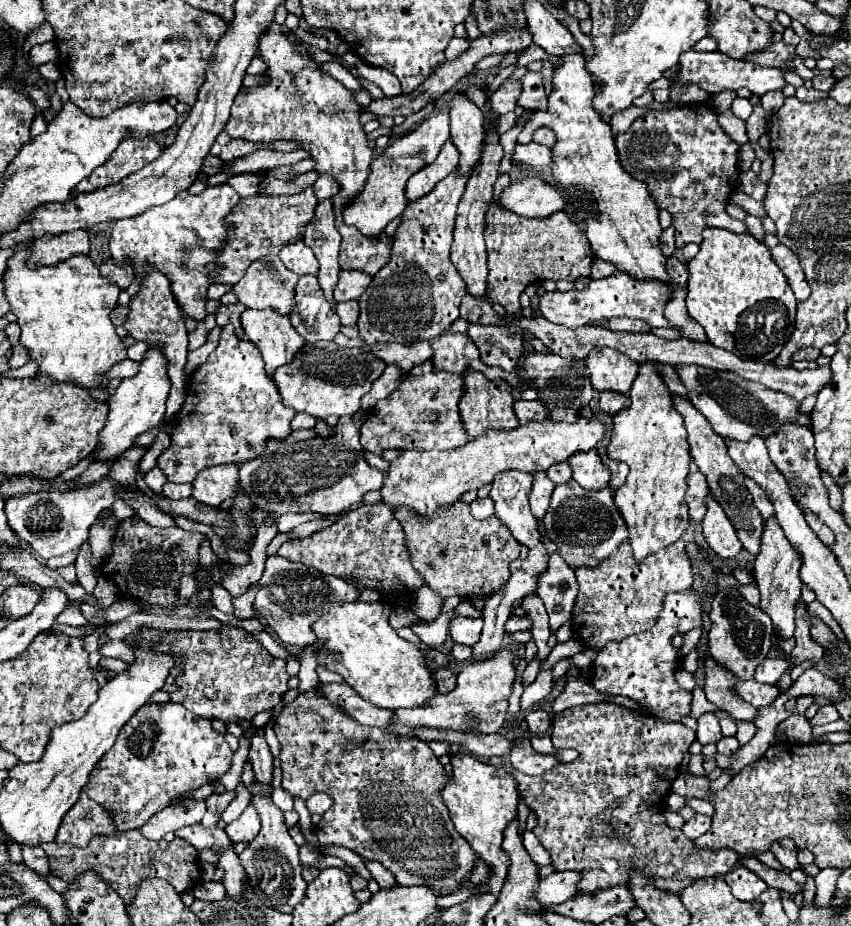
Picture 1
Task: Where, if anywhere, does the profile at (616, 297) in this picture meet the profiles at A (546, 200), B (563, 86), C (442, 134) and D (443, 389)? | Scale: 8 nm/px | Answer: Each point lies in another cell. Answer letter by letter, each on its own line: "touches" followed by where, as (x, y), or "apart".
A: apart
B: touches (660, 282)
C: apart
D: apart

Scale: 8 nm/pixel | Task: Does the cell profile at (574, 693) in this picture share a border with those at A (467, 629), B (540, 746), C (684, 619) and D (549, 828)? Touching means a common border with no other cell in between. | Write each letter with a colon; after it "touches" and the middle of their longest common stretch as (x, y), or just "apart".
A: apart
B: apart
C: touches (596, 690)
D: touches (577, 705)

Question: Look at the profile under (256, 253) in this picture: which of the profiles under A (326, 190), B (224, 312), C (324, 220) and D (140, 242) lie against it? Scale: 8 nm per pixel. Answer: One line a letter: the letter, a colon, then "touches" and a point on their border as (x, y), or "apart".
A: touches (314, 194)
B: apart
C: touches (308, 221)
D: touches (226, 231)

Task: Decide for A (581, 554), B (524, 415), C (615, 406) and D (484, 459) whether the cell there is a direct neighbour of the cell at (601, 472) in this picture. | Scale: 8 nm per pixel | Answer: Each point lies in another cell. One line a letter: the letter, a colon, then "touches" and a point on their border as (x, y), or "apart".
A: touches (589, 490)
B: apart
C: apart
D: touches (581, 451)

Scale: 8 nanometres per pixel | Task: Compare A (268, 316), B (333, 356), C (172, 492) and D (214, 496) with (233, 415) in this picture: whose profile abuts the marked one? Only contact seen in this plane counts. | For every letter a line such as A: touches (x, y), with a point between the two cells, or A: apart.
A: touches (260, 356)
B: touches (281, 396)
C: touches (179, 482)
D: touches (210, 467)

